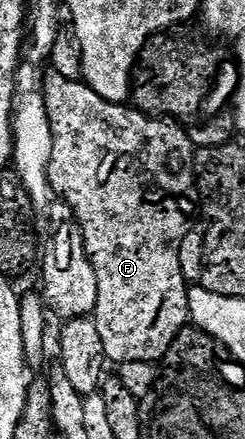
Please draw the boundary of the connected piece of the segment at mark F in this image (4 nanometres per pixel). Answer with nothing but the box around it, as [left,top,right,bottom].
[42,70,198,365]

